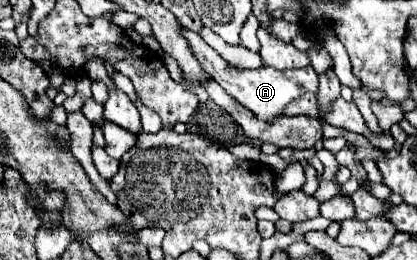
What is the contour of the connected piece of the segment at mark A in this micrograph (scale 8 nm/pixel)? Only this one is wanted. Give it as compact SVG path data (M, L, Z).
M182 30L182 34L186 34L186 42L190 42L190 50L194 50L194 56L198 58L198 62L202 64L202 68L206 70L206 74L210 74L232 98L236 98L242 106L246 106L254 116L258 116L260 120L272 122L276 116L282 116L282 110L286 104L290 104L292 100L300 98L306 92L316 92L318 90L318 76L312 68L298 68L298 70L276 70L270 66L262 66L258 70L234 70L230 68L224 58L210 48L198 32L192 30Z

